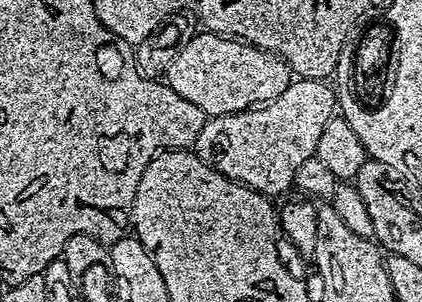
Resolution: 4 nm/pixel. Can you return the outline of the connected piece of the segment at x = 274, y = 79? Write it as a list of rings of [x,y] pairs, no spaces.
[[[202,30],[188,42],[188,46],[184,46],[184,50],[180,50],[180,54],[176,54],[176,62],[168,66],[164,80],[176,94],[180,94],[180,98],[188,98],[188,102],[200,106],[207,117],[212,117],[246,112],[272,103],[288,90],[292,73],[290,65],[272,52]]]

